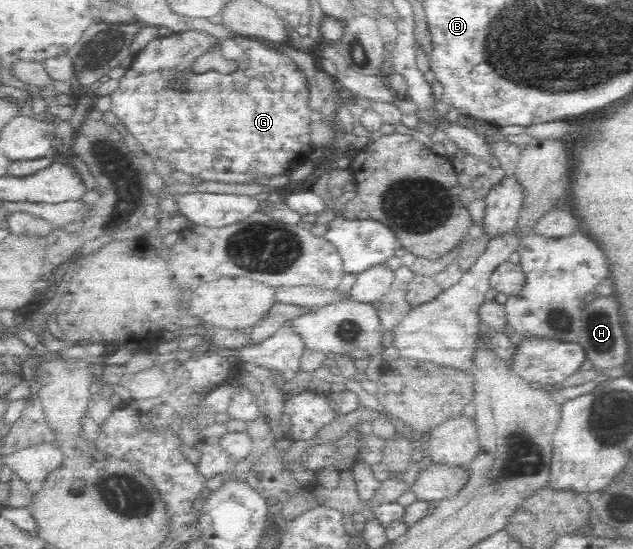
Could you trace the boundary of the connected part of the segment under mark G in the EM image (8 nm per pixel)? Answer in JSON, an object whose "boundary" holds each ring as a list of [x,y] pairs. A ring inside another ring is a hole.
{"boundary":[[[196,31],[156,37],[150,41],[133,56],[119,87],[110,94],[112,114],[142,145],[143,155],[168,162],[175,172],[224,184],[261,183],[274,176],[289,175],[310,160],[316,147],[311,140],[313,110],[309,105],[306,73],[292,57],[278,52],[269,43],[242,36],[219,42],[224,60],[234,60],[238,64],[234,74],[222,76],[216,70],[206,74],[192,72],[194,60],[210,52],[214,43],[214,37]]]}

